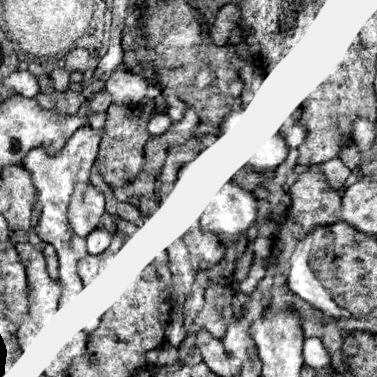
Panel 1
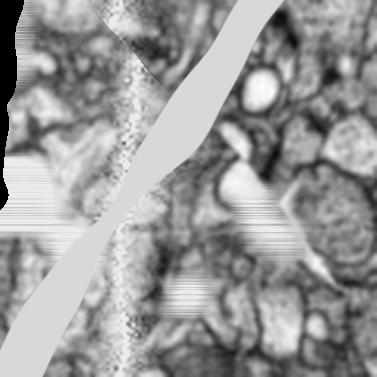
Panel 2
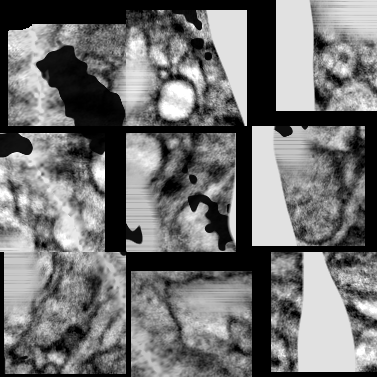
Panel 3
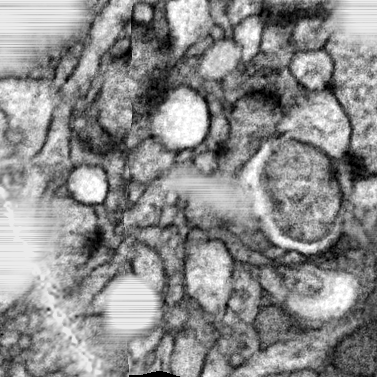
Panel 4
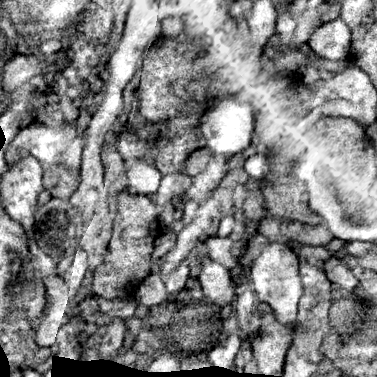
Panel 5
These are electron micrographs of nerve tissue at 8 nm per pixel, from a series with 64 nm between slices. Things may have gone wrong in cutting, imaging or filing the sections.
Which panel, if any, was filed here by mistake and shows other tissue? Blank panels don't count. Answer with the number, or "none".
none

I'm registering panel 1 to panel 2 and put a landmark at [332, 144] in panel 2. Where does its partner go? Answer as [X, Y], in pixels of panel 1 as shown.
[350, 205]

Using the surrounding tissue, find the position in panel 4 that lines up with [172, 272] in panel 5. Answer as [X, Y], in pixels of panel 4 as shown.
[104, 285]

